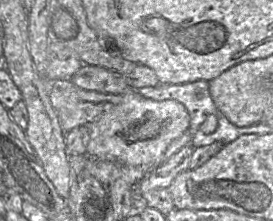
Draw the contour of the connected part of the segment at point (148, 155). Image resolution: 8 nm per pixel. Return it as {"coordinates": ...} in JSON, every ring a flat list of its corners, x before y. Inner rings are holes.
{"coordinates":[[130,88,122,96,120,104,88,124,89,141,86,154,89,157,117,161,150,171,162,162,171,141,189,129,189,113,177,100,155,101,143,97,135,89]]}

